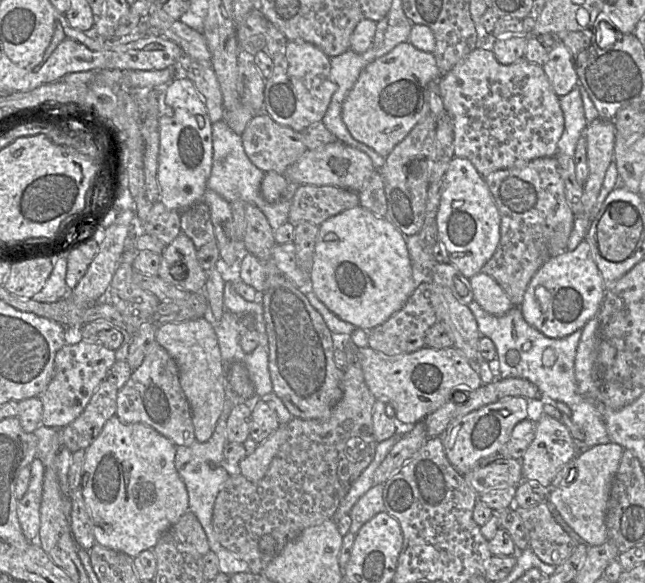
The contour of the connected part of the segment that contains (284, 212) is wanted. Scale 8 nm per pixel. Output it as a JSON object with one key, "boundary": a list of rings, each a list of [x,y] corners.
{"boundary":[[[224,119],[212,124],[213,163],[210,176],[207,180],[207,189],[217,193],[228,203],[242,201],[258,207],[266,216],[273,231],[288,222],[288,213],[292,197],[297,186],[288,183],[282,198],[276,203],[266,202],[260,194],[260,185],[265,172],[258,169],[247,157],[241,137],[235,134]]]}

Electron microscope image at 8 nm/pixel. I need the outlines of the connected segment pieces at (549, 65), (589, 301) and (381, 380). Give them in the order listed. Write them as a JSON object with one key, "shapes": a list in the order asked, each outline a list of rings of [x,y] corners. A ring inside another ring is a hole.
{"shapes":[[[[563,43],[548,51],[543,69],[554,93],[559,97],[579,85],[571,54]]],[[[585,238],[575,250],[571,252],[565,251],[564,253],[551,258],[537,271],[526,289],[523,303],[519,306],[519,309],[523,318],[531,327],[535,328],[548,338],[563,339],[578,330],[582,330],[588,321],[598,315],[604,299],[605,290],[603,278],[593,260],[590,245]],[[538,286],[544,287],[549,293],[549,301],[545,313],[541,312],[540,305],[535,297],[535,290]]],[[[367,346],[360,350],[359,362],[370,392],[377,401],[390,405],[396,419],[406,425],[423,421],[448,403],[456,390],[473,391],[483,385],[479,373],[472,369],[465,355],[453,347],[424,347],[410,354],[387,356]]]]}

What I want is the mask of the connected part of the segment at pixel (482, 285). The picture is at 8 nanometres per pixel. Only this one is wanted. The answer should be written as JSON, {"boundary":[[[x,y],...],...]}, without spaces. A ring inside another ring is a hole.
{"boundary":[[[478,273],[470,279],[473,301],[487,313],[502,316],[514,305],[502,287],[489,275]]]}

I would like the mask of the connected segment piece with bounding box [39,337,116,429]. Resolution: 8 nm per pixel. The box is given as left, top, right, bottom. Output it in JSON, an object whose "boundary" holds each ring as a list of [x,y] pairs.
{"boundary":[[[72,337],[57,352],[53,377],[39,396],[42,401],[42,424],[62,429],[75,420],[83,412],[98,386],[106,380],[115,362],[114,350]]]}

